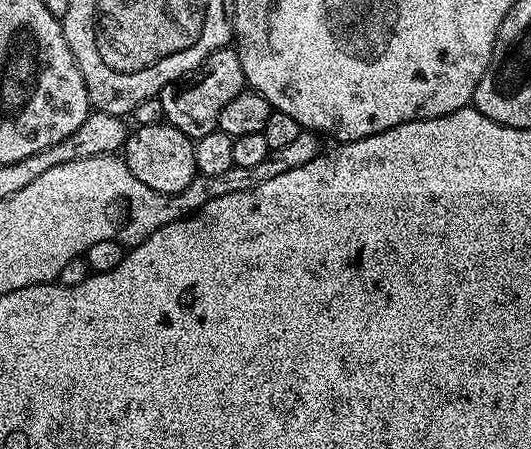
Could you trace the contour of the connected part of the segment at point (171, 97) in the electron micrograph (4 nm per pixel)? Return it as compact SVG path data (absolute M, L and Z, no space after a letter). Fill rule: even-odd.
M237 49L217 50L208 55L195 70L164 87L160 95L164 104L164 119L169 125L180 128L184 136L195 140L203 138L208 136L208 132L218 129L220 112L224 112L224 107L234 97L240 96L244 89L247 89L244 64L240 64Z

